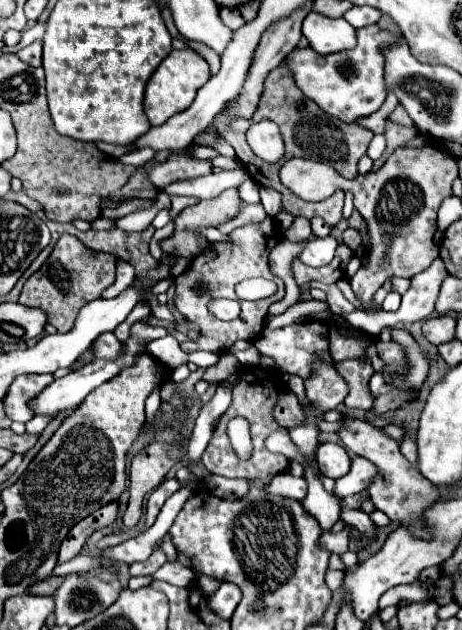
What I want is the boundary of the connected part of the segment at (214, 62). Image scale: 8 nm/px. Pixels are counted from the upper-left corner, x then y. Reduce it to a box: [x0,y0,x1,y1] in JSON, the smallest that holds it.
[186,41,220,75]

